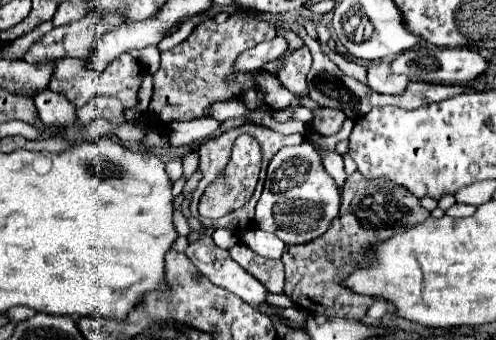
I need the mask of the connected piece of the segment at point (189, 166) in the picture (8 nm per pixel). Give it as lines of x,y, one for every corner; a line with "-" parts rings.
192,151
182,157
182,167
184,167
184,179
188,179
196,169
198,169
198,151

